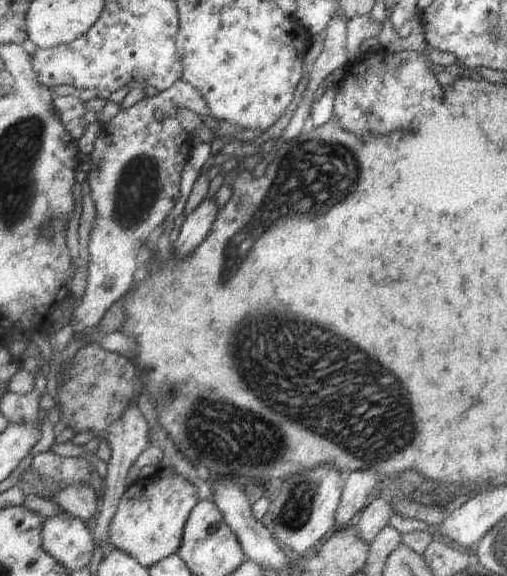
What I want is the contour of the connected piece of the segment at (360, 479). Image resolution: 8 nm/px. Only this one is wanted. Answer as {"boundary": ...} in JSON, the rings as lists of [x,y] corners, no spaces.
{"boundary":[[[358,470],[351,472],[343,488],[342,500],[337,511],[337,524],[352,522],[358,512],[370,504],[374,490],[380,486],[381,478],[374,470]]]}

